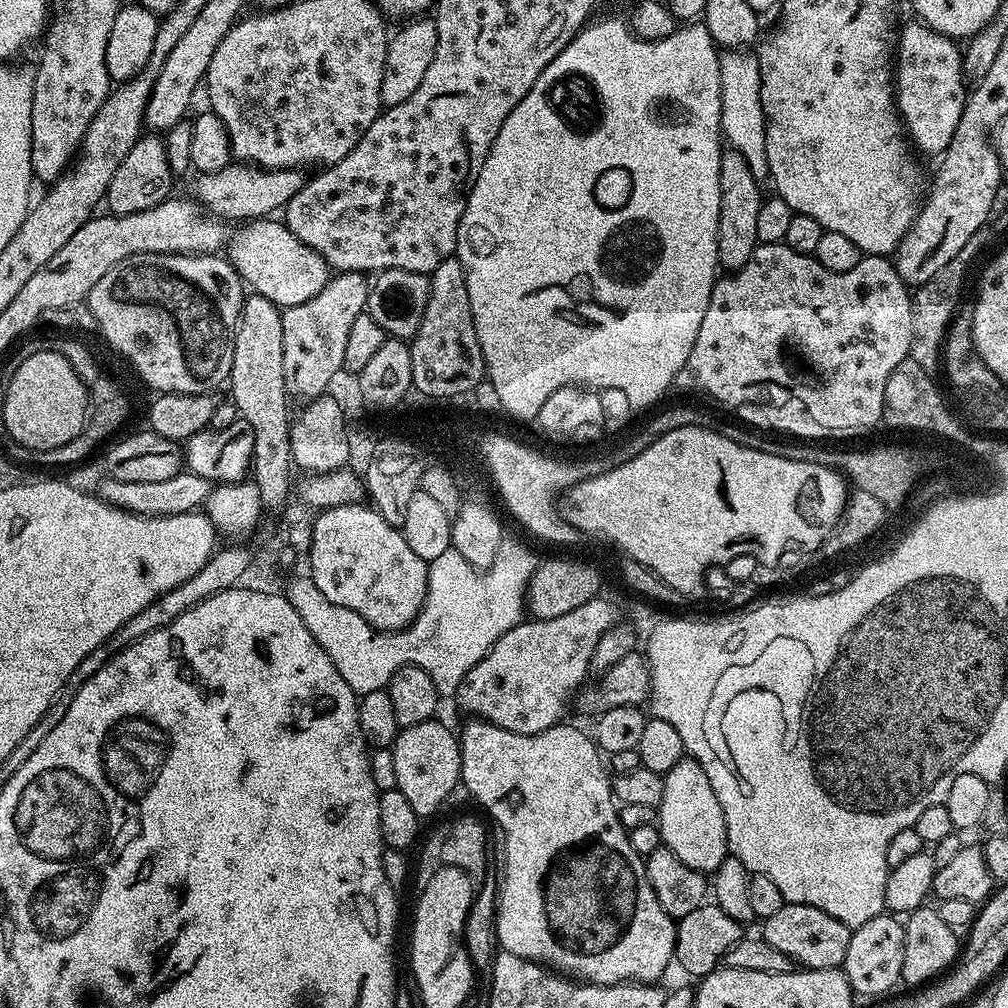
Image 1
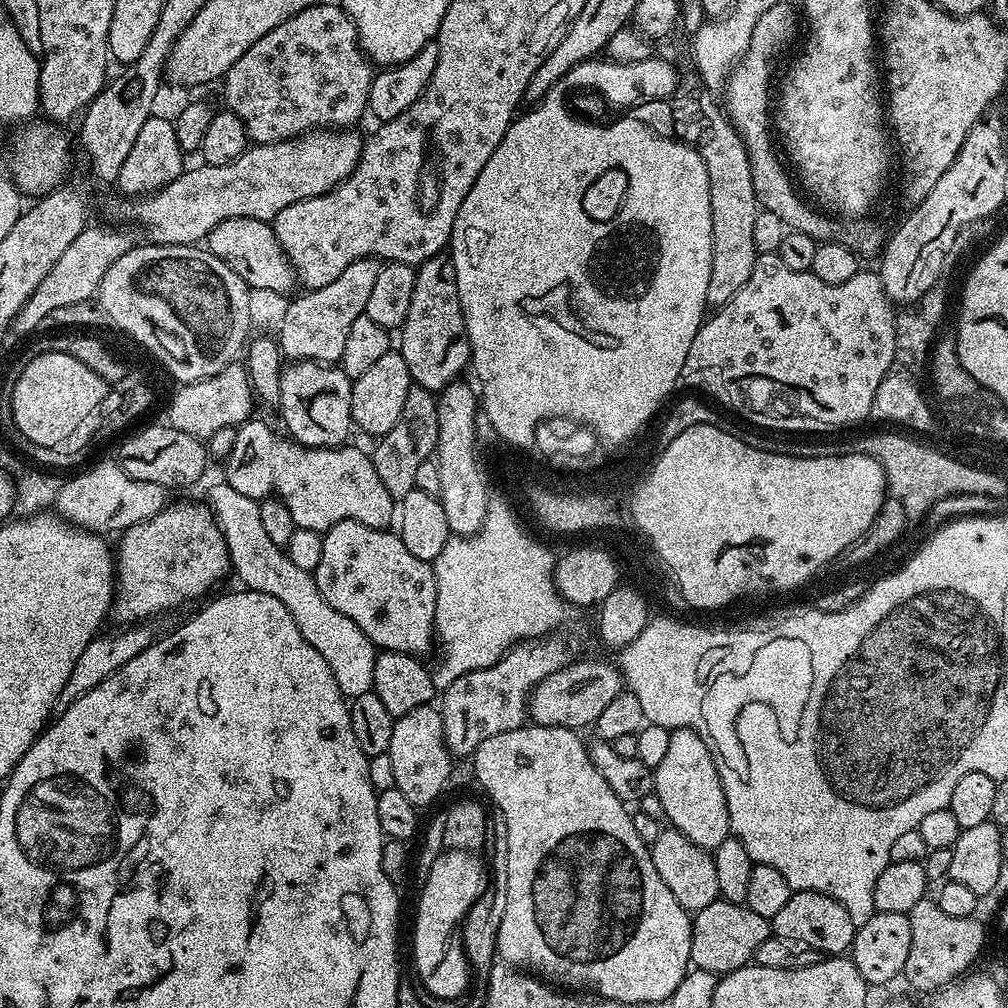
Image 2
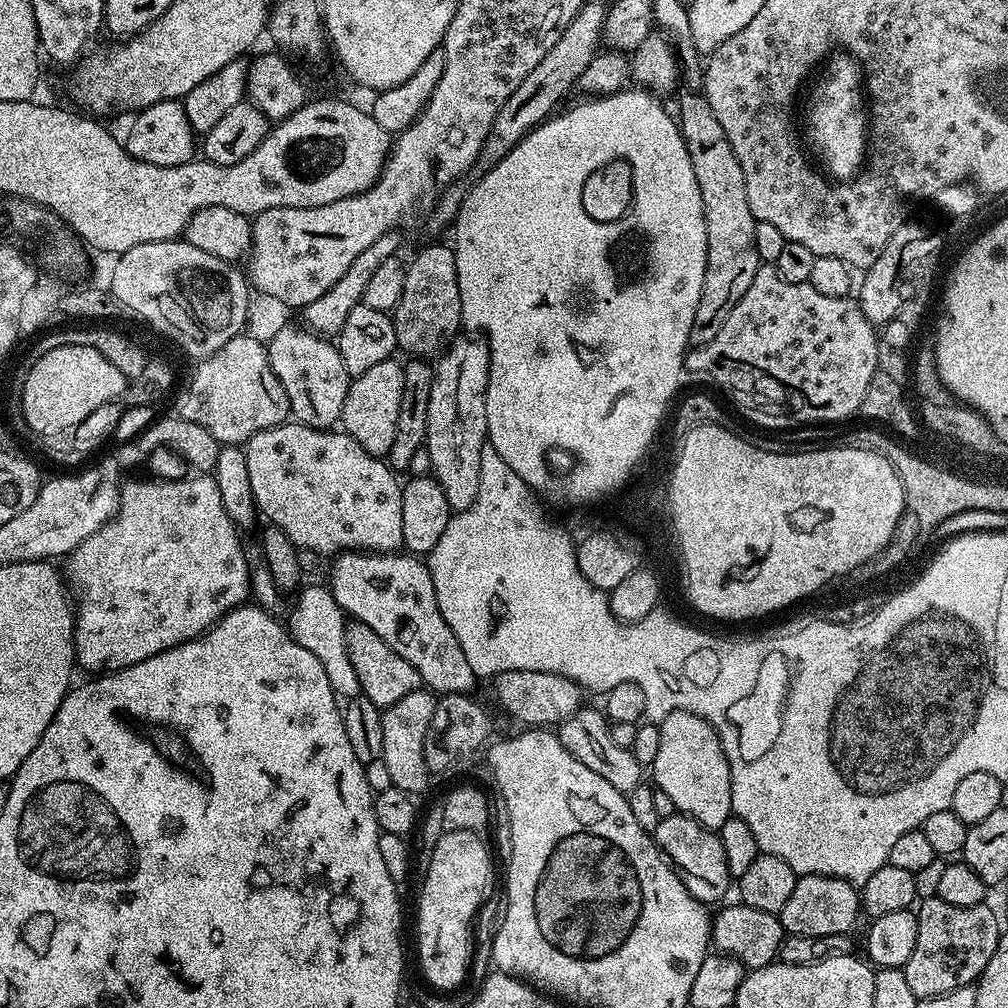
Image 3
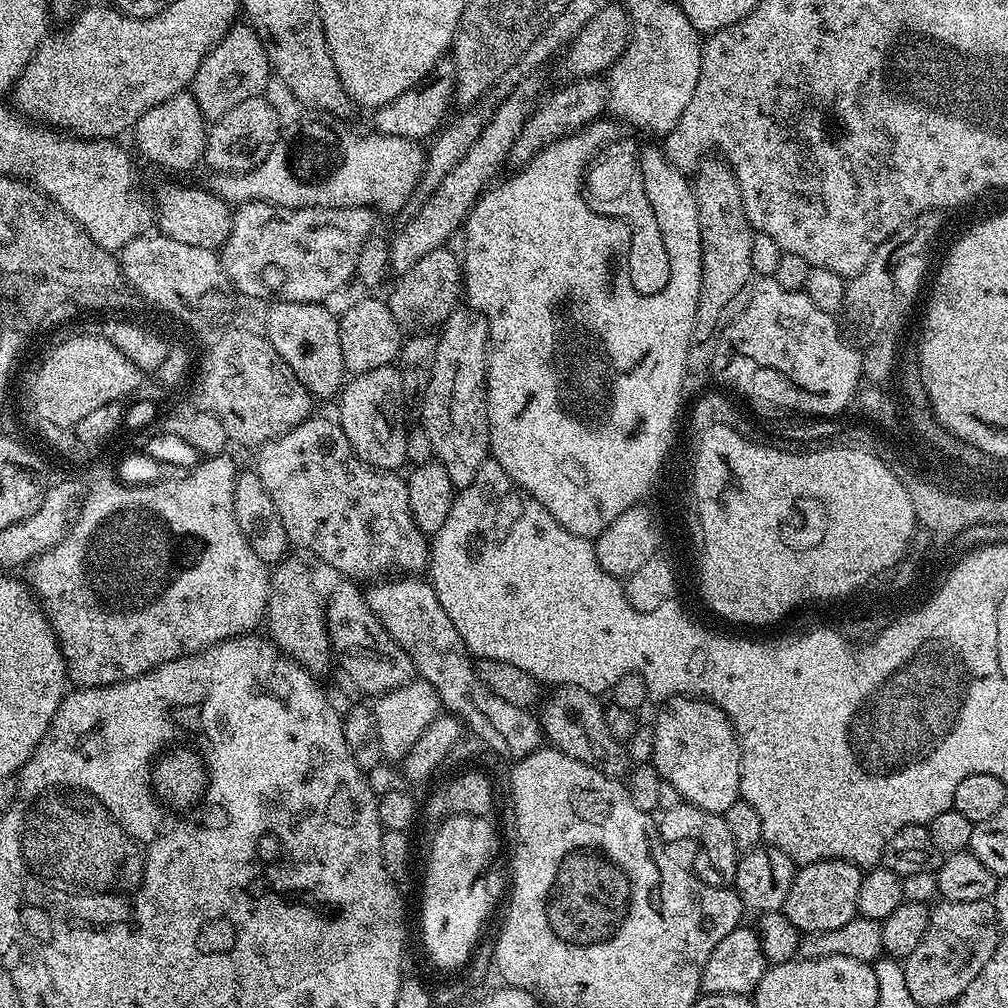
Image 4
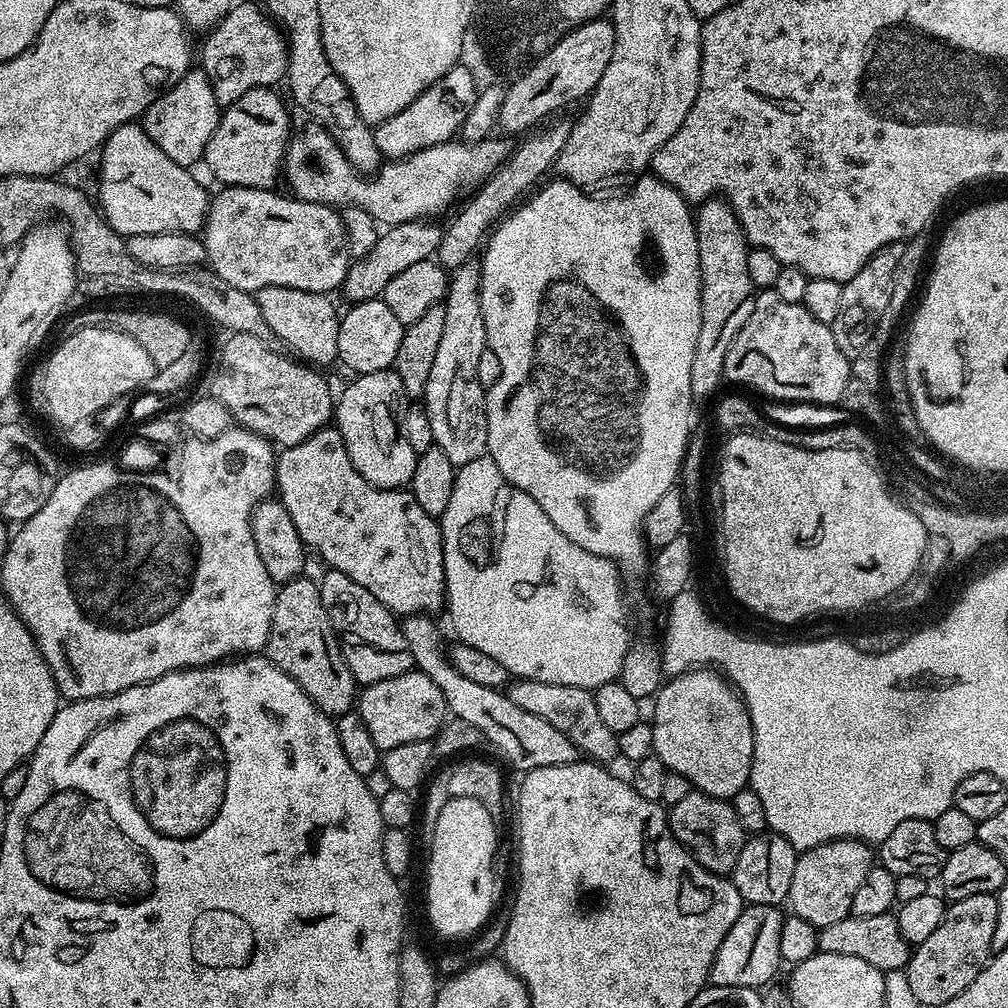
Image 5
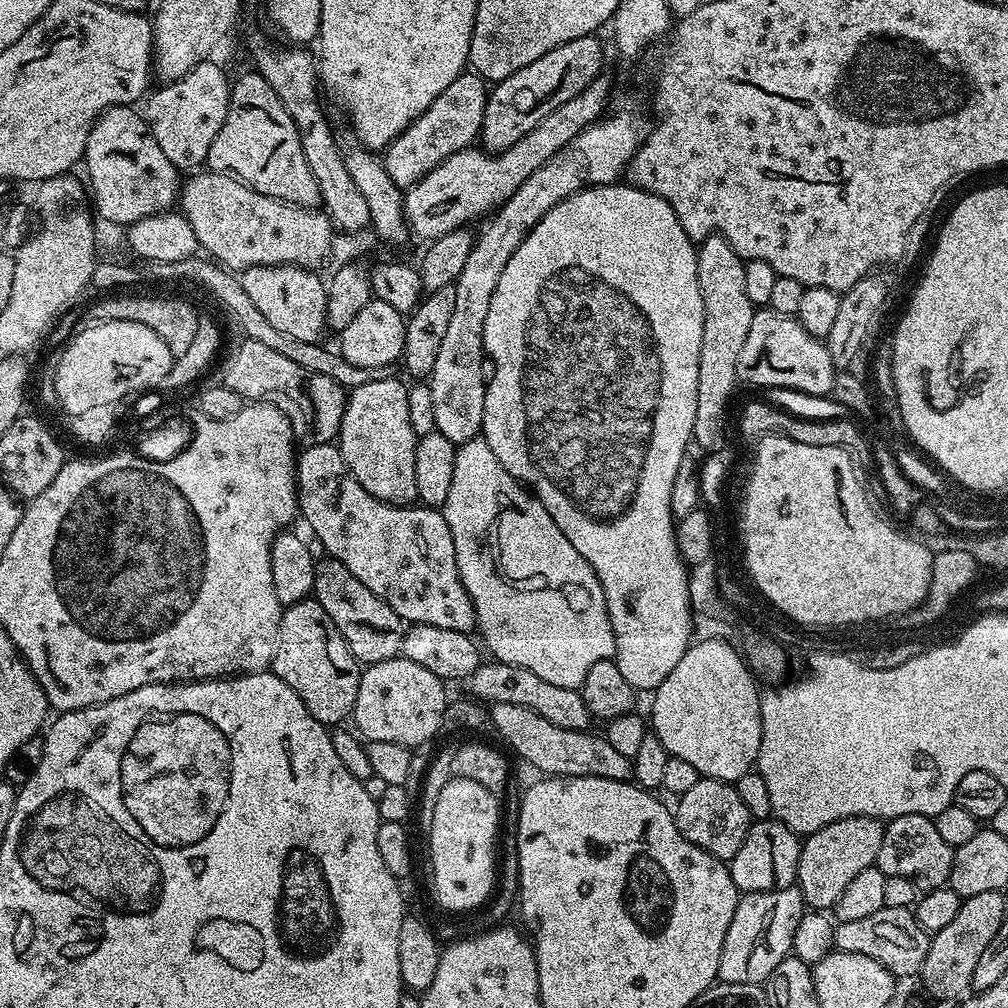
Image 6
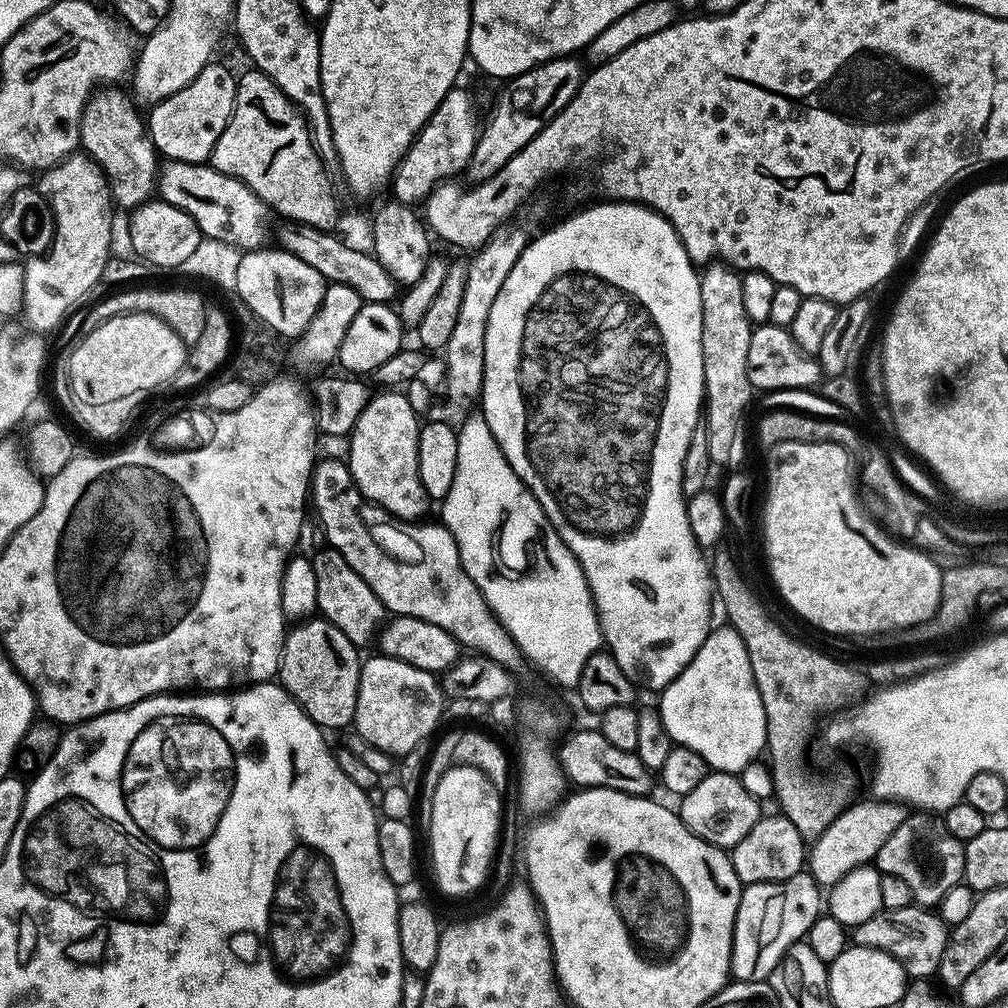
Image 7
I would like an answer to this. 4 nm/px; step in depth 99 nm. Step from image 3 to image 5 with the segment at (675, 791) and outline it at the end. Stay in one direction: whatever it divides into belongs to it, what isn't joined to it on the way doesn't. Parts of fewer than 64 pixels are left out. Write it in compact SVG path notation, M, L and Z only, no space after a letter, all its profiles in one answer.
M704 666L693 667L680 676L671 677L656 693L654 703L656 709L650 717L654 734L652 751L664 763L669 773L684 775L695 791L704 792L719 800L731 801L732 796L738 794L738 790L749 787L748 775L752 769L754 754L750 714L736 689L721 673Z

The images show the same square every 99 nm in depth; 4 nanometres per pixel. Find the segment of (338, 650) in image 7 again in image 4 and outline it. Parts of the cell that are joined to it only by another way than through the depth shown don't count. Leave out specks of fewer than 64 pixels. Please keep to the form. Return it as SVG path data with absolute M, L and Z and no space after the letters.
M289 554L275 565L268 573L268 610L266 613L266 625L268 624L267 635L278 651L289 656L294 662L313 674L321 674L330 664L330 656L326 649L329 647L328 624L324 621L324 604L322 603L322 592L316 589L316 580L312 577L312 572L299 560L301 557L296 554Z

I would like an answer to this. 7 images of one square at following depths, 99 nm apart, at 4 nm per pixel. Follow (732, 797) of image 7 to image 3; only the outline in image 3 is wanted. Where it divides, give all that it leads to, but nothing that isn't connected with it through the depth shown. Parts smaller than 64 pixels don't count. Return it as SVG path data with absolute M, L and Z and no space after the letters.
M683 814L662 817L654 833L654 839L669 864L680 873L686 890L695 900L709 906L715 900L723 901L728 892L728 883L733 883L733 876L726 866L726 854L722 851L722 842L713 829L702 826L694 818Z

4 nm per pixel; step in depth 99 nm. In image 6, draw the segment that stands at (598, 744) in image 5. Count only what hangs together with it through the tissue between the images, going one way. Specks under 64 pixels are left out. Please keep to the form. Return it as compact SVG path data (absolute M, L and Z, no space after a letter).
M482 662L478 670L474 670L474 674L468 676L466 687L468 687L469 693L467 692L467 695L473 701L484 706L494 704L522 706L526 710L546 718L546 722L554 722L554 726L562 726L566 730L583 732L589 727L588 723L593 723L594 718L579 690L566 686L554 686L554 682L546 682L543 678L538 678L538 674L534 674L522 666L499 662L491 663Z

